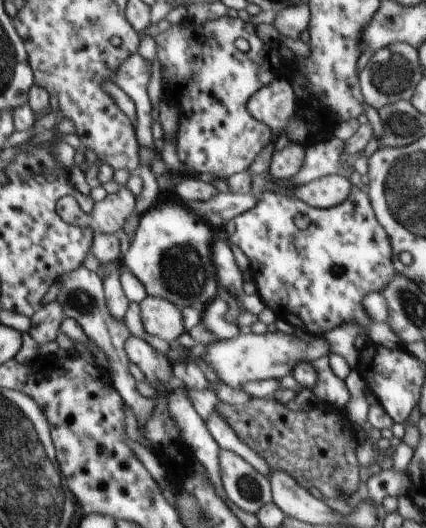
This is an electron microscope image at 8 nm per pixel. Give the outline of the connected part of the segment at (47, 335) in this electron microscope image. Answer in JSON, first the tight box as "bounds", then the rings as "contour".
{"bounds":[28,301,65,344],"contour":[[[57,301],[50,302],[37,314],[30,317],[31,329],[28,332],[38,344],[51,343],[51,341],[57,339],[65,318],[63,306]]]}

